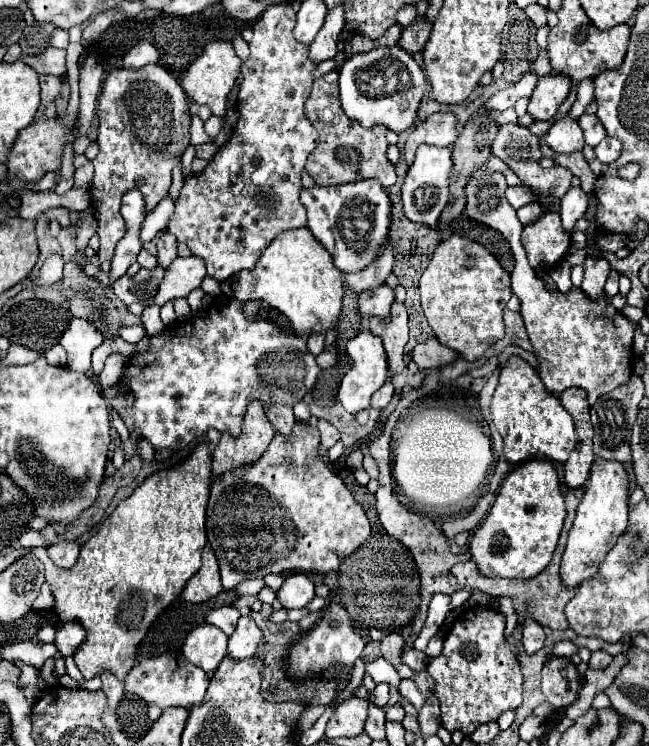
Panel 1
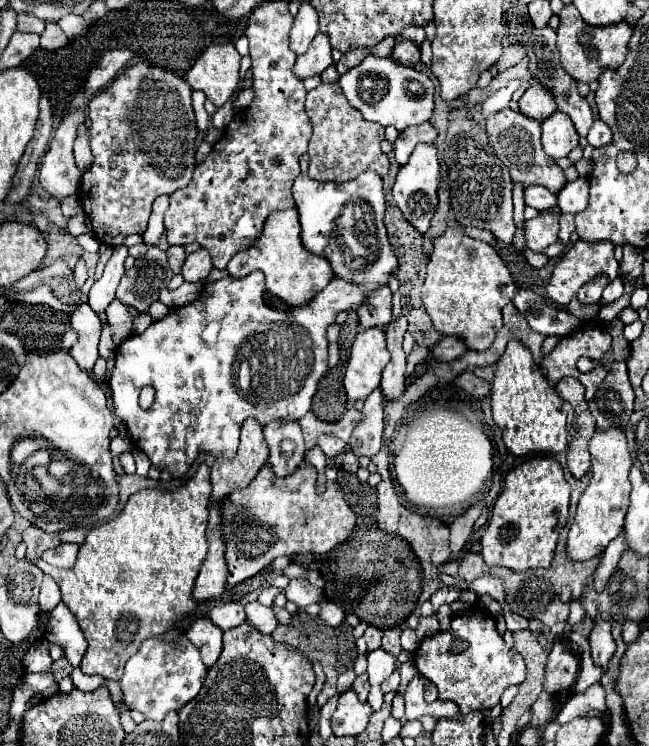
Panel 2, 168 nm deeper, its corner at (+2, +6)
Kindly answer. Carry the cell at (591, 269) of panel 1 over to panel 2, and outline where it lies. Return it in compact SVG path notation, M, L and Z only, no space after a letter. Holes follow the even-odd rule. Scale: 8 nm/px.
M593 278L593 282L587 282L587 286L583 286L577 294L577 298L583 302L583 304L595 304L599 302L601 298L601 292L603 288L607 286L607 278Z

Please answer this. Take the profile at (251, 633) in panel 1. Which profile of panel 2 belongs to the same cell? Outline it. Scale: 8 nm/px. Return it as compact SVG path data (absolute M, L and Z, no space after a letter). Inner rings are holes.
M247 602L245 604L245 612L247 612L245 622L253 630L259 630L261 634L271 634L275 630L277 620L275 620L275 616L273 616L269 606L261 606L259 602Z

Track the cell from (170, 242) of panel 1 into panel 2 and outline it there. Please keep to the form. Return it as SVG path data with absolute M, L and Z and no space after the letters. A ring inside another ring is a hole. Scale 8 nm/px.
M169 246L167 248L167 258L169 258L169 266L173 270L173 274L179 274L179 268L183 264L183 260L187 258L183 246Z

